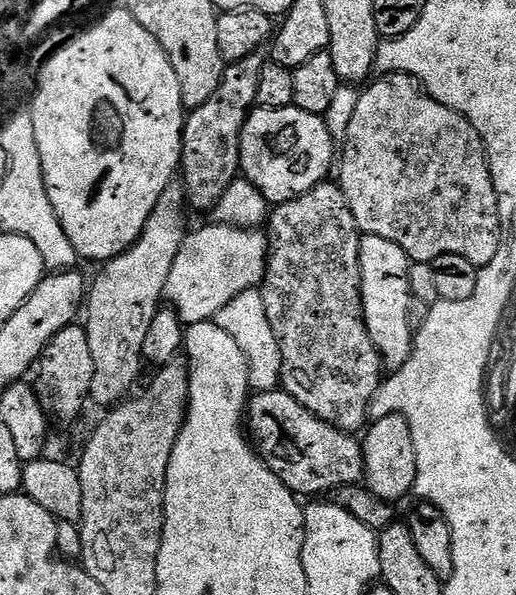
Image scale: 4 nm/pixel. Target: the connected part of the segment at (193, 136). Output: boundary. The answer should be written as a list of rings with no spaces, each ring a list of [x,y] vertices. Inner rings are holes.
[[[257,51],[240,62],[226,64],[220,86],[216,86],[216,94],[212,94],[204,106],[193,109],[185,117],[182,126],[180,181],[186,189],[186,199],[191,209],[199,208],[209,213],[239,179],[242,167],[240,134],[244,130],[244,122],[258,102],[256,89],[260,87],[260,70],[264,63],[262,56],[263,53]]]

